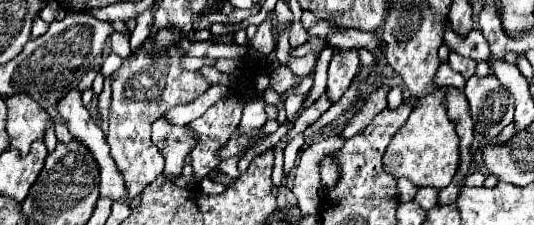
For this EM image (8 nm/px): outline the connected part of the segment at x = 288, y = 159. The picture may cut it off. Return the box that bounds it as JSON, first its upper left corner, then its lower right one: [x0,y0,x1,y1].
[285,134,305,172]

